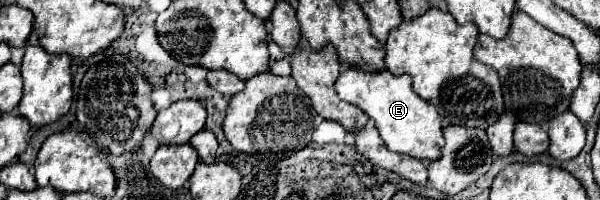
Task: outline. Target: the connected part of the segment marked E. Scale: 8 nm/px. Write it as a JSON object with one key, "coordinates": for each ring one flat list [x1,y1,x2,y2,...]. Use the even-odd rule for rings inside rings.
{"coordinates":[[346,66,336,80,336,92,344,102,358,106,370,116,370,120,374,120,388,150,418,158,422,162,434,162,442,156,444,124,440,120,440,114,436,112,436,108,432,108,432,104,428,104,412,90,412,78,408,74,394,76,386,70,368,74]]}

